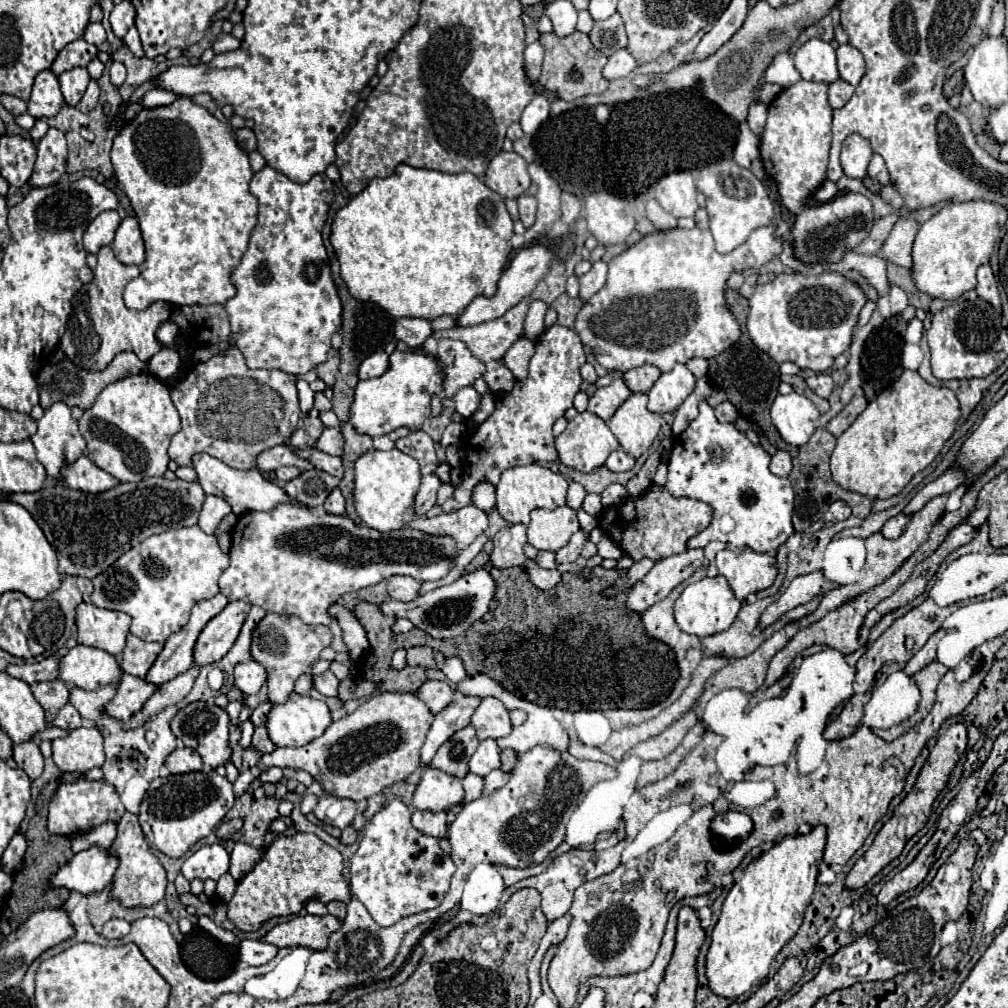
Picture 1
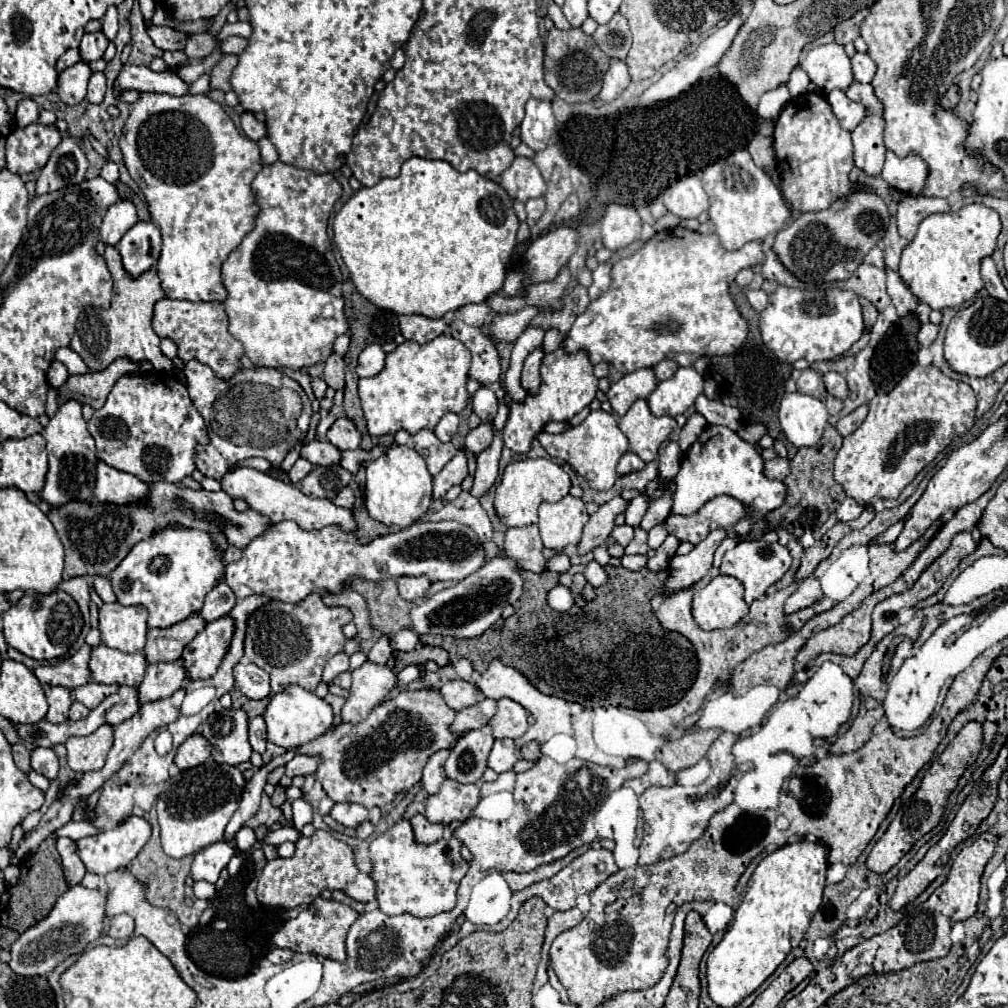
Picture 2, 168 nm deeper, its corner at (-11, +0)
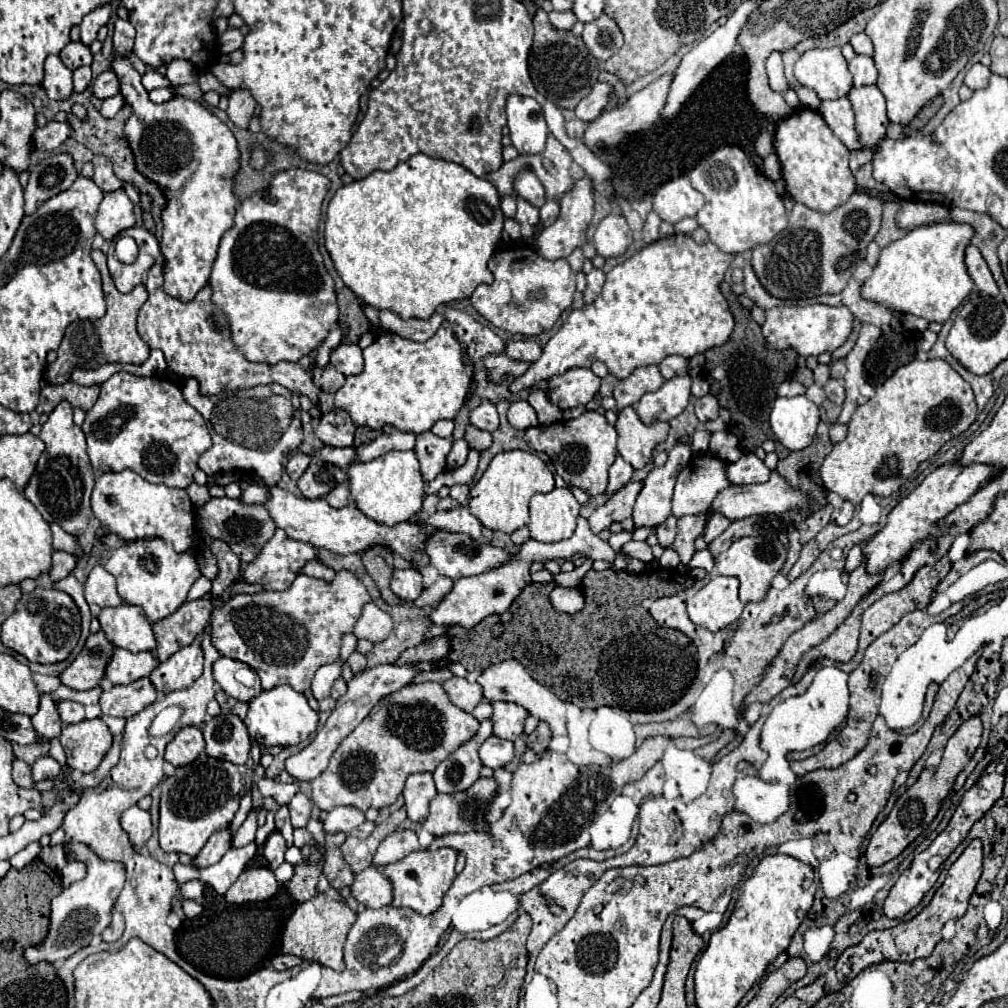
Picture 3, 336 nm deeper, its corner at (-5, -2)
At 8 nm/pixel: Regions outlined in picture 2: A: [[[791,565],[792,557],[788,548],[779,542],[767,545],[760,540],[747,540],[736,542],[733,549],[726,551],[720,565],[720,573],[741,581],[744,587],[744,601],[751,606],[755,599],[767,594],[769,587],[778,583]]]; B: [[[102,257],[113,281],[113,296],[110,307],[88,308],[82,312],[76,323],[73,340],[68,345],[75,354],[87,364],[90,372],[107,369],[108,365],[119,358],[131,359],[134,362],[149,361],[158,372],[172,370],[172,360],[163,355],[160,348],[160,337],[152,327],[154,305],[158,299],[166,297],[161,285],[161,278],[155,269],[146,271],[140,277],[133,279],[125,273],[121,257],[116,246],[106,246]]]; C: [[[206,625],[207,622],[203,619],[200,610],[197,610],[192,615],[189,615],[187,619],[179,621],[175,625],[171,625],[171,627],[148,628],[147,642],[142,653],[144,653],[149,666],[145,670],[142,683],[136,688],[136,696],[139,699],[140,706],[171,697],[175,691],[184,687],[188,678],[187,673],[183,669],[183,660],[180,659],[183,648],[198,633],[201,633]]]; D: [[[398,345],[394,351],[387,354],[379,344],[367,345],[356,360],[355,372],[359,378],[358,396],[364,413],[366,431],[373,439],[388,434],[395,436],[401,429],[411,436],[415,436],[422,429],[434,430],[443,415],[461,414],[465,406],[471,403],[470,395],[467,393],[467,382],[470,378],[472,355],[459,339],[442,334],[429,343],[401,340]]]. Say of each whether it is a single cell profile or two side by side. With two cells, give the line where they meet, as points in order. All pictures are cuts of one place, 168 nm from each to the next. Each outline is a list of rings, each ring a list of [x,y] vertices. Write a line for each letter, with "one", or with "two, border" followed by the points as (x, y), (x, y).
A: one
B: one
C: two, border (179, 659), (164, 662), (149, 664)
D: two, border (385, 353), (383, 365), (375, 374), (359, 378)

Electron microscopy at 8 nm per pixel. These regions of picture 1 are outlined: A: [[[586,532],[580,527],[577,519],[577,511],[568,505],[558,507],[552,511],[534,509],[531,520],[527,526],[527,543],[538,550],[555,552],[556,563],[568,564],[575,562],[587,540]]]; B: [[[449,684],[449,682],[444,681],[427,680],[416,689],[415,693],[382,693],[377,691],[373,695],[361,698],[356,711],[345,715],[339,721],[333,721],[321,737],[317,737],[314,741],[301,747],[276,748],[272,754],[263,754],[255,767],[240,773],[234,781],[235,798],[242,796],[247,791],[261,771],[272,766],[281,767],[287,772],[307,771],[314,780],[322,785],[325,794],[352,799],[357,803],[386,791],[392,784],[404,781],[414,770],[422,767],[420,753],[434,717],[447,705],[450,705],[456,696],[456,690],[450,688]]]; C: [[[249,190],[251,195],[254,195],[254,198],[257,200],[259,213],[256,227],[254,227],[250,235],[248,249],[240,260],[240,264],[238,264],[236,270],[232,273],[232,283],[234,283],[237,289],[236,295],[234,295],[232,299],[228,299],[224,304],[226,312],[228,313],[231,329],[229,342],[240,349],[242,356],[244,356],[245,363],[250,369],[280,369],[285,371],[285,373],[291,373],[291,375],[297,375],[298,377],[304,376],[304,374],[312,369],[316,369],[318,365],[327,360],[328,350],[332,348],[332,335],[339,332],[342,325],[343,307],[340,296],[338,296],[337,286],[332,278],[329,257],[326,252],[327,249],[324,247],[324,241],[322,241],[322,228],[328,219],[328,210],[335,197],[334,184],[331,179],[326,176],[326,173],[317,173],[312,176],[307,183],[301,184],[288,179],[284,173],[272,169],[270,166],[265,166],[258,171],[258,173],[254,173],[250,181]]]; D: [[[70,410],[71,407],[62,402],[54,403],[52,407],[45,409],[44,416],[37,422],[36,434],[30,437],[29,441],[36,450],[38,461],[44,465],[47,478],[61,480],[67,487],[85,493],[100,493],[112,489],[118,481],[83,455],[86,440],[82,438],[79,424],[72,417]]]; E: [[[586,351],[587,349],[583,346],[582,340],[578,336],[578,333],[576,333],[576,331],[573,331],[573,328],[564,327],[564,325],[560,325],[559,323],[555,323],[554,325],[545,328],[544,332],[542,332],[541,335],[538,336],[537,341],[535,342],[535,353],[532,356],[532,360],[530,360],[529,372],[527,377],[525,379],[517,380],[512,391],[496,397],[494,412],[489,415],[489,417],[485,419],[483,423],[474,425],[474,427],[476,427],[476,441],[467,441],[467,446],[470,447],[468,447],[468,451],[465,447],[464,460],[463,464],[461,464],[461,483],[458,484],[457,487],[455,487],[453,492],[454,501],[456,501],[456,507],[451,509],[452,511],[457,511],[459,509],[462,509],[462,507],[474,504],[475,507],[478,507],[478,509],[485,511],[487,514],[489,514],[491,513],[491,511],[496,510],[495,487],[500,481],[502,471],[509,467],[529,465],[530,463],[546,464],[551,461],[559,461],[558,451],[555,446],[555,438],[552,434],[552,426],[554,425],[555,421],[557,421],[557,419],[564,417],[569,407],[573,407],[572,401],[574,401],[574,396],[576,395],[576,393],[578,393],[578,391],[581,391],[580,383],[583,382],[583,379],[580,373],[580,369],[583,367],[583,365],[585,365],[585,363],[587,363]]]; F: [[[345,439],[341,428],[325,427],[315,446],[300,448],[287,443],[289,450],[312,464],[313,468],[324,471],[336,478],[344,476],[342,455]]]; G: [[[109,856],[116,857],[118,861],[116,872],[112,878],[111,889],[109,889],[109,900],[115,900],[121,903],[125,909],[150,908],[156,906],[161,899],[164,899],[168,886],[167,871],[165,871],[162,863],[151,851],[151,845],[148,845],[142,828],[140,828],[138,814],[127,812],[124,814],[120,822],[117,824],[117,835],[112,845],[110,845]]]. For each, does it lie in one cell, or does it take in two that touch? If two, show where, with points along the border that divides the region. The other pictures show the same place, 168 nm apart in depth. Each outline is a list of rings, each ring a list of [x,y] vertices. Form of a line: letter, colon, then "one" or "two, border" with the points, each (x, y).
A: two, border (580, 527), (563, 546), (554, 551)
B: two, border (415, 693), (425, 705), (434, 716)
C: one
D: two, border (82, 455), (68, 462), (60, 469), (61, 479)
E: two, border (494, 488), (487, 481), (480, 482), (471, 493), (473, 503)
F: two, border (315, 447), (328, 454), (341, 457)
G: one

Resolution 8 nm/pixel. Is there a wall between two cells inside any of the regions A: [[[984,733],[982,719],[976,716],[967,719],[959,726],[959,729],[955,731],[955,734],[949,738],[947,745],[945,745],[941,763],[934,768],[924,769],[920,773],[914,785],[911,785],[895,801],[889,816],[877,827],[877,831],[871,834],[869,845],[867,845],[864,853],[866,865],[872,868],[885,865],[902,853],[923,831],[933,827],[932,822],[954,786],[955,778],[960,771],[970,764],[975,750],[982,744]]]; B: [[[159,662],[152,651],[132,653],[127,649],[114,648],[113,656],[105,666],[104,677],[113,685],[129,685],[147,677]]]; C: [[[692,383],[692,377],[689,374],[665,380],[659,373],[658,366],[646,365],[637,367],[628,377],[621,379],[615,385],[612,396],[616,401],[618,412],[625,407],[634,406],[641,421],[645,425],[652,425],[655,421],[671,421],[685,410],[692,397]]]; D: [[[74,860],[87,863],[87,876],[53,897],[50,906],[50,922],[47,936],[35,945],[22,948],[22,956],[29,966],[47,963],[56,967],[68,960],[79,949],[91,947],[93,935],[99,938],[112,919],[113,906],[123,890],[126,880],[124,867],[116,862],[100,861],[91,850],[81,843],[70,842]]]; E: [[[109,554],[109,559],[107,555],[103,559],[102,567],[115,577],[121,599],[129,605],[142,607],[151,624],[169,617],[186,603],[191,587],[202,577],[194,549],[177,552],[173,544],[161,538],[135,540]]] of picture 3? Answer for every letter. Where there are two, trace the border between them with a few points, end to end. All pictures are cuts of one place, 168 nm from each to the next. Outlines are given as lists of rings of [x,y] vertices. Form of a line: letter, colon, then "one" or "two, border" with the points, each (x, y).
A: one
B: one
C: two, border (666, 380), (655, 390), (647, 392), (635, 406)
D: one
E: one

